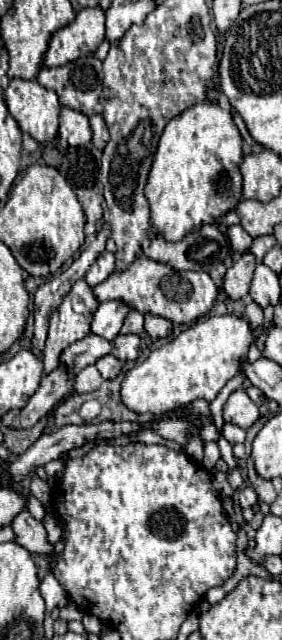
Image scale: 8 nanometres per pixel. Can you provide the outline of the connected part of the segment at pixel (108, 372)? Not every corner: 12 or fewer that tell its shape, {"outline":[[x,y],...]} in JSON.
{"outline":[[113,354],[95,362],[103,378],[115,378],[121,362]]}

